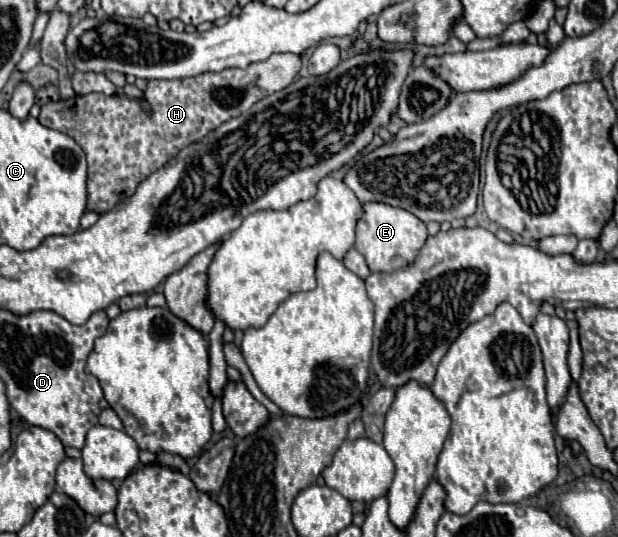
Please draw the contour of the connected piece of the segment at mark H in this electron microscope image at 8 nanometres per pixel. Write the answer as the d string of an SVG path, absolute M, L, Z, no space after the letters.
M273 54L263 62L249 64L245 70L227 68L181 80L151 80L145 90L147 100L153 104L151 116L141 110L137 100L129 100L127 96L87 94L65 102L59 100L45 104L39 122L71 136L83 148L89 162L87 208L103 214L119 204L119 200L133 196L143 178L163 168L163 164L173 160L181 148L199 142L223 122L247 112L265 96L293 84L299 70L299 54Z

